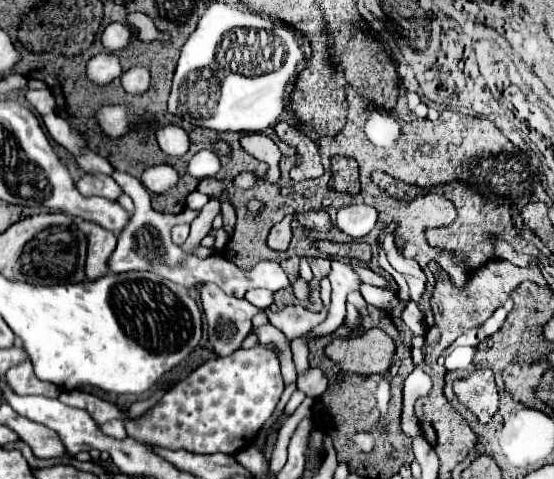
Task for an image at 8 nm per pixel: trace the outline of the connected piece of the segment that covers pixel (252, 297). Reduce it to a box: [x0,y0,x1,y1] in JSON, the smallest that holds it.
[245,289,273,308]

